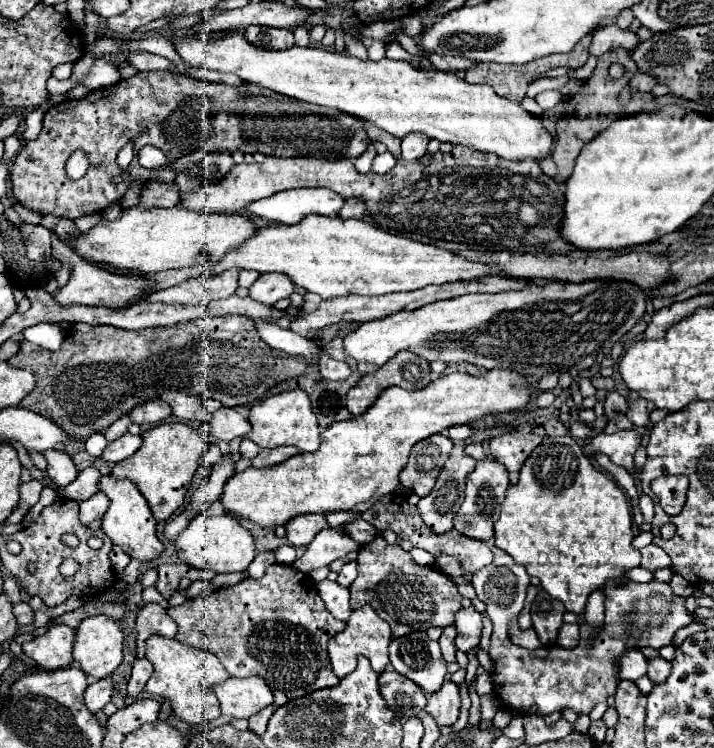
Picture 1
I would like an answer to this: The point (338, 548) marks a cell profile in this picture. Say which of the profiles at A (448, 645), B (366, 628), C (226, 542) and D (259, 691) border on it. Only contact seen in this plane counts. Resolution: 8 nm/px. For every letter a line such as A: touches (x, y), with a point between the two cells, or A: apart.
A: apart
B: apart
C: apart
D: apart

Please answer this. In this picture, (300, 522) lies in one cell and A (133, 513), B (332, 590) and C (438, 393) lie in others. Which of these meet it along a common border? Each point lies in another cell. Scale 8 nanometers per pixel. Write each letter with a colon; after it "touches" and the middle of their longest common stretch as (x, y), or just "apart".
A: apart
B: apart
C: touches (304, 514)

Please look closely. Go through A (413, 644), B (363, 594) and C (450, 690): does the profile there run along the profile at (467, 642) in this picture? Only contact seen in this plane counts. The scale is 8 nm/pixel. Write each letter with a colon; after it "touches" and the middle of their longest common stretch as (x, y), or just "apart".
A: apart
B: touches (455, 615)
C: apart

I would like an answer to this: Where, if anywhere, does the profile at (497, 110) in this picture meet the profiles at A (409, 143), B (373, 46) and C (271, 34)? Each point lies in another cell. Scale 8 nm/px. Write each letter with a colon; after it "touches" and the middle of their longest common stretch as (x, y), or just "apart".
A: touches (417, 132)
B: touches (376, 60)
C: touches (263, 48)

